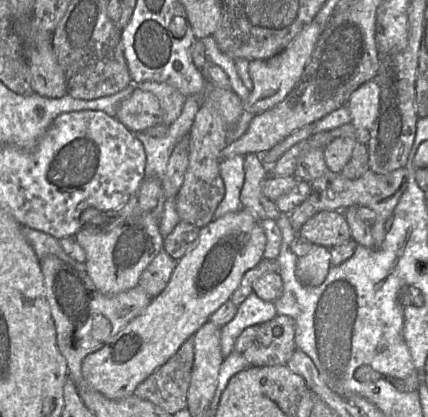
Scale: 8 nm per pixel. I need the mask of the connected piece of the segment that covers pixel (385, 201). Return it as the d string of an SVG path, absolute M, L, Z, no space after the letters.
M404 167L386 174L376 174L368 170L355 180L347 179L340 173L335 173L328 169L321 177L311 181L311 192L306 200L315 207L317 212L342 211L350 207L360 206L374 210L377 214L377 221L371 227L371 234L374 248L380 248L386 235L385 223L387 219L392 217L394 209L406 187L407 173Z

